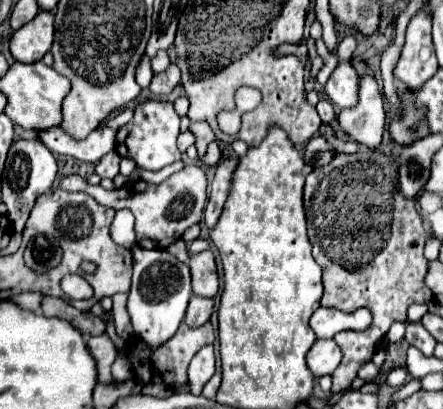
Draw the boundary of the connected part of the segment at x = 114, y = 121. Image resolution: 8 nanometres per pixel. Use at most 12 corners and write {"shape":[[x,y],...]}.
{"shape":[[132,108],[118,112],[98,127],[112,126],[114,130],[122,128],[134,114]]}

